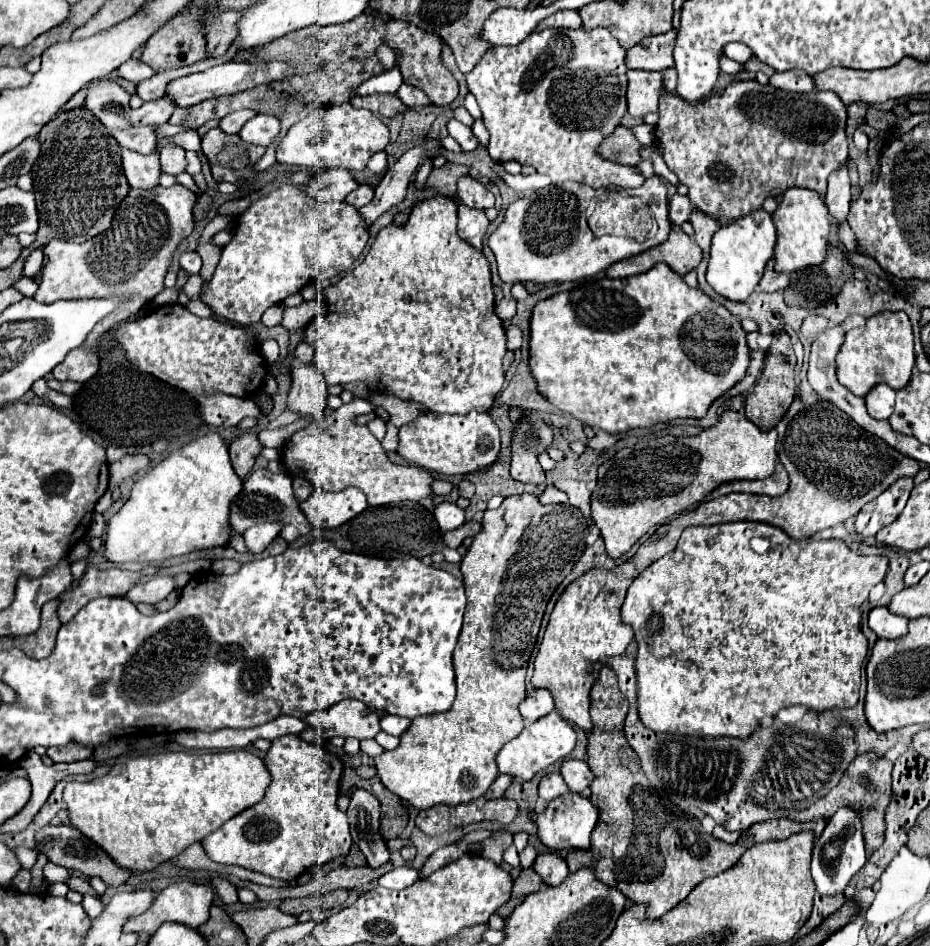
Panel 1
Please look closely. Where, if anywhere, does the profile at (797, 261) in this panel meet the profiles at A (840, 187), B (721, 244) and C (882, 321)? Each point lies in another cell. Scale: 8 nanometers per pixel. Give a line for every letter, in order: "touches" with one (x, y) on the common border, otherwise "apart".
A: touches (827, 208)
B: touches (776, 234)
C: apart

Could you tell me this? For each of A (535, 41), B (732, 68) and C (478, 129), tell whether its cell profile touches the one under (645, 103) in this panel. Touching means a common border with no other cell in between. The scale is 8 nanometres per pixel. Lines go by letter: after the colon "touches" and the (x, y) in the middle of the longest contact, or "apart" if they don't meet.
A: touches (626, 90)
B: apart
C: apart

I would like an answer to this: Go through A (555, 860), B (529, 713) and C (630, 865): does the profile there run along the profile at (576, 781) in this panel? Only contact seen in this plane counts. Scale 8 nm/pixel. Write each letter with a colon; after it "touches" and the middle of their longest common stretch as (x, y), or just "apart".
A: apart
B: apart
C: touches (590, 771)

